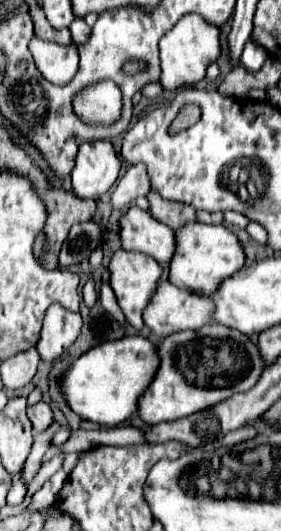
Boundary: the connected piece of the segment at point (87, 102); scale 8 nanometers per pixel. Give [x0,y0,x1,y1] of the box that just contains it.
[73,82,121,124]

